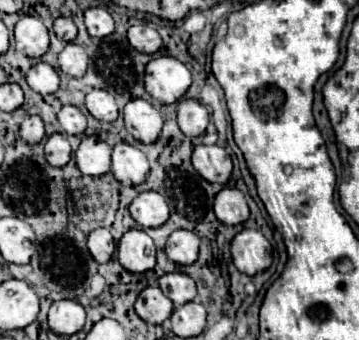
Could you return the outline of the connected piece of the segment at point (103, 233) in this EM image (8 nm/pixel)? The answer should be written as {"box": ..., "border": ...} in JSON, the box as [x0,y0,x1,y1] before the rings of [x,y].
{"box":[88,229,116,263],"border":[[[94,229],[88,235],[88,249],[90,249],[94,261],[106,263],[112,257],[112,253],[114,253],[116,243],[114,243],[112,235],[106,229]]]}

